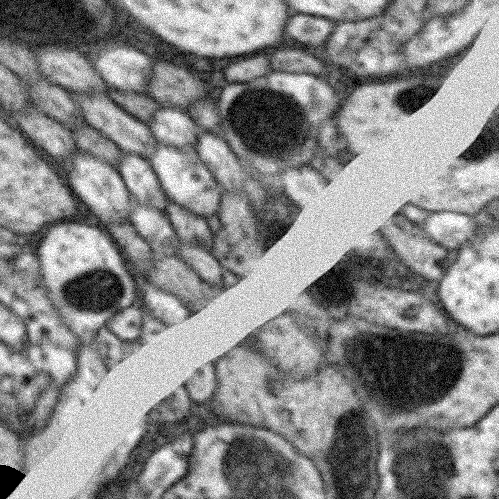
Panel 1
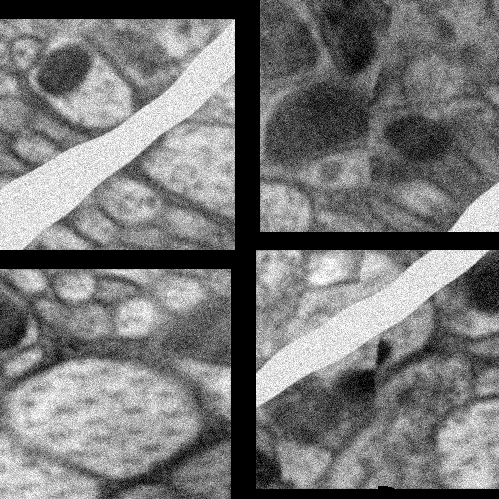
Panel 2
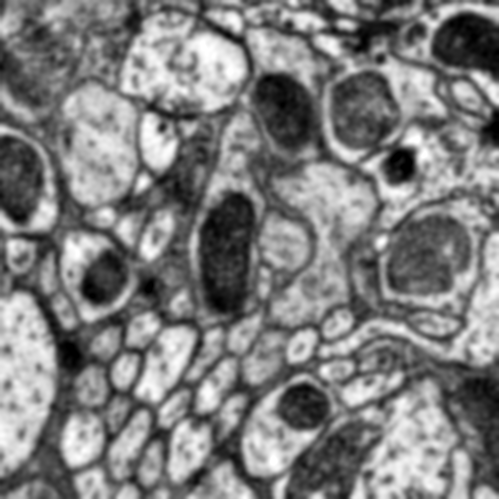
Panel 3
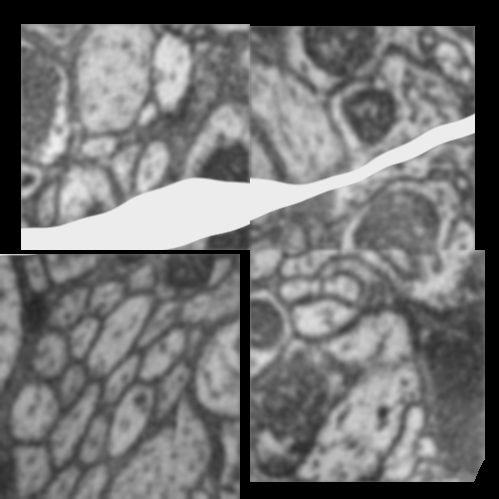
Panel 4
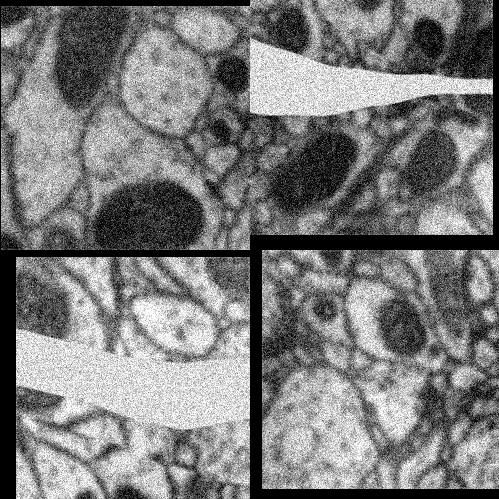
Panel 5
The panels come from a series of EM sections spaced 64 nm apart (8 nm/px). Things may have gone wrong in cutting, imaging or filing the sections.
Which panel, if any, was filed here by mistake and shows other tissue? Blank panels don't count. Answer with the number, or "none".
5

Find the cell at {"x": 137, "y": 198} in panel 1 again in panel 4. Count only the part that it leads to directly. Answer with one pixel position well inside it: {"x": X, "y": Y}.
{"x": 117, "y": 382}

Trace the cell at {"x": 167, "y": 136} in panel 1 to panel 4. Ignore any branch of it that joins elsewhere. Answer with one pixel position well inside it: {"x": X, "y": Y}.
{"x": 82, "y": 336}

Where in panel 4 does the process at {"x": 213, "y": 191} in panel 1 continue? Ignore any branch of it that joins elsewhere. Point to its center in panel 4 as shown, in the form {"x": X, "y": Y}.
{"x": 120, "y": 328}

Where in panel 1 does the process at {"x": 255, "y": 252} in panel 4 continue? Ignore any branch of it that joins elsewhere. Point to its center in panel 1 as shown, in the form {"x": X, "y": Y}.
{"x": 165, "y": 307}

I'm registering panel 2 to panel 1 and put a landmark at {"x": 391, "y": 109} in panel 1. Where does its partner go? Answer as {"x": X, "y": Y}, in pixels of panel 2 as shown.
{"x": 389, "y": 337}

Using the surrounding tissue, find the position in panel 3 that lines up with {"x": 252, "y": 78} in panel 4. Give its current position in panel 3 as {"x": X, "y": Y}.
{"x": 281, "y": 173}

